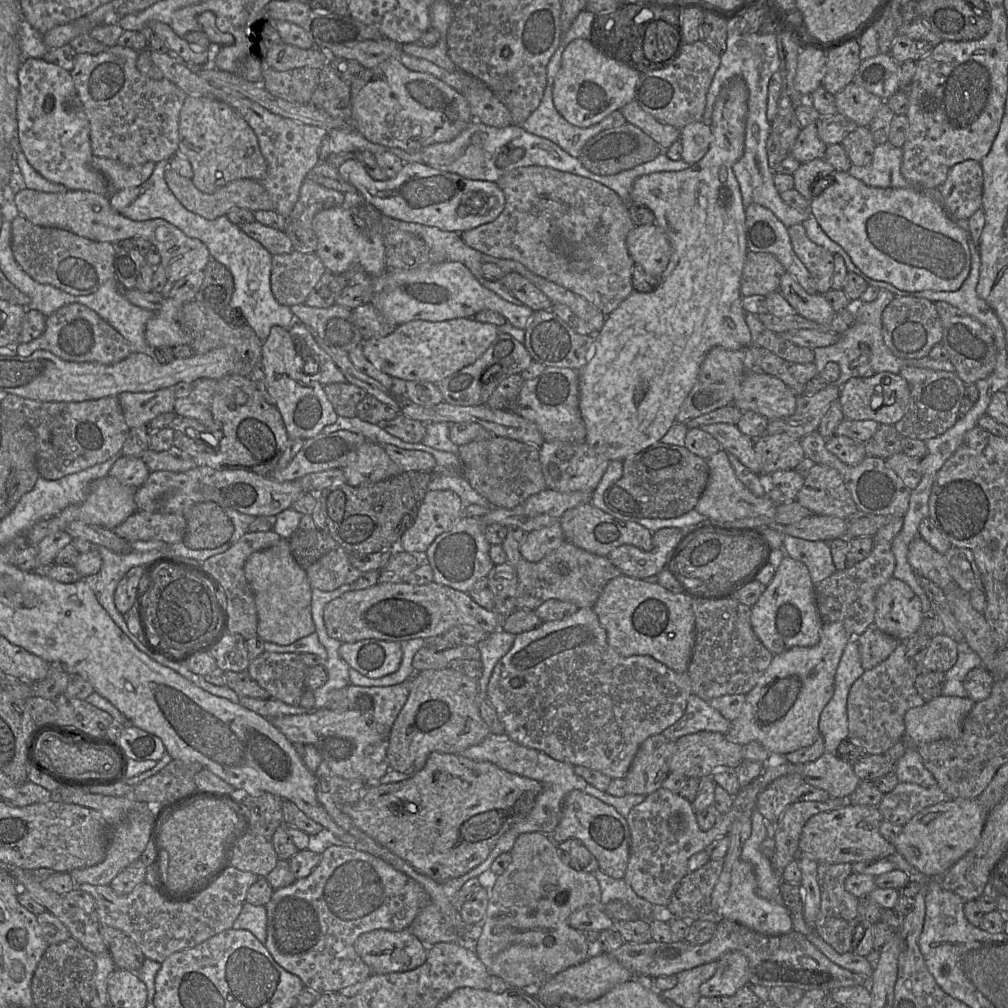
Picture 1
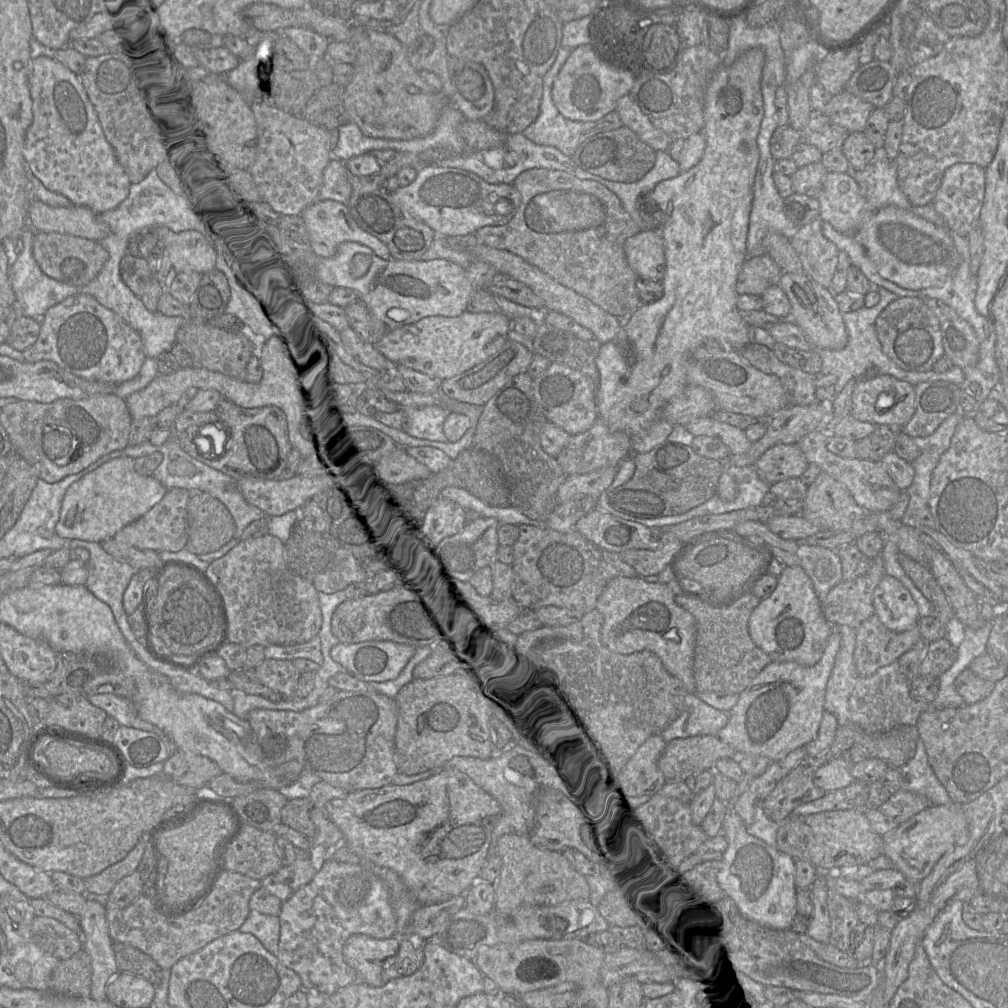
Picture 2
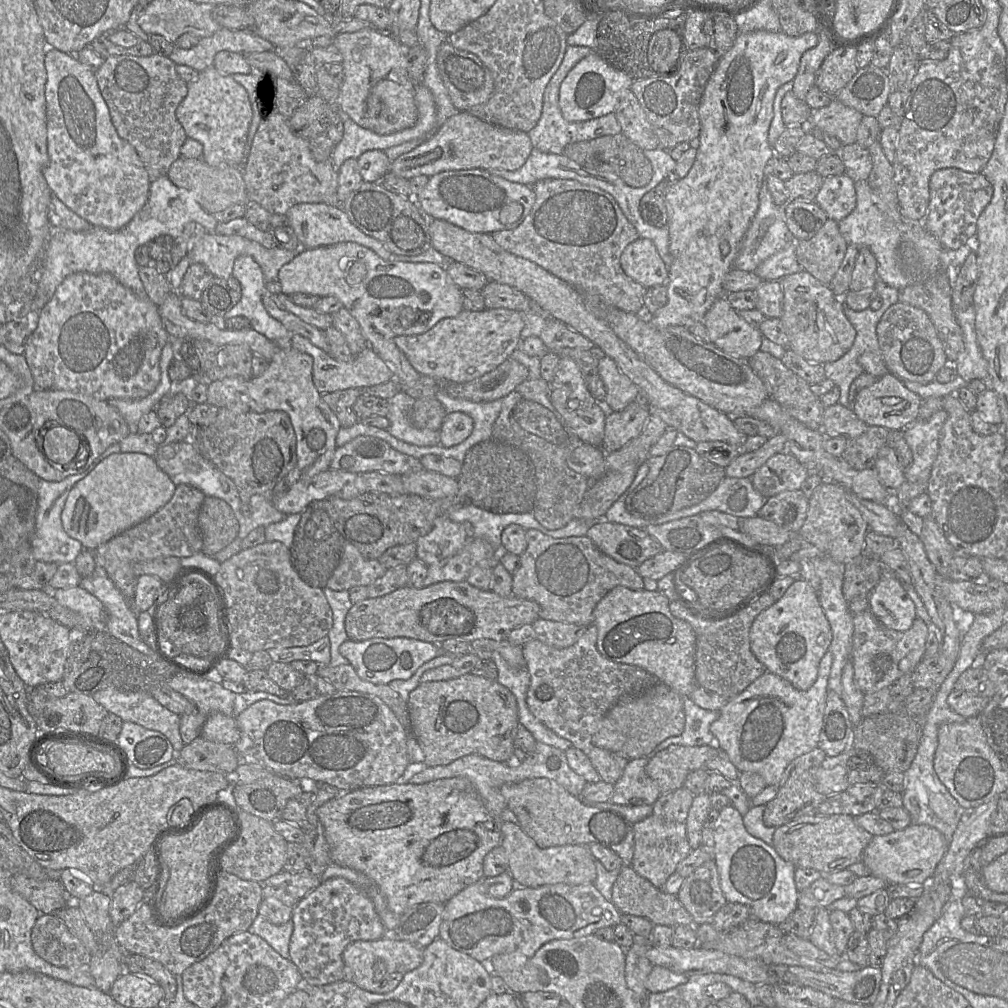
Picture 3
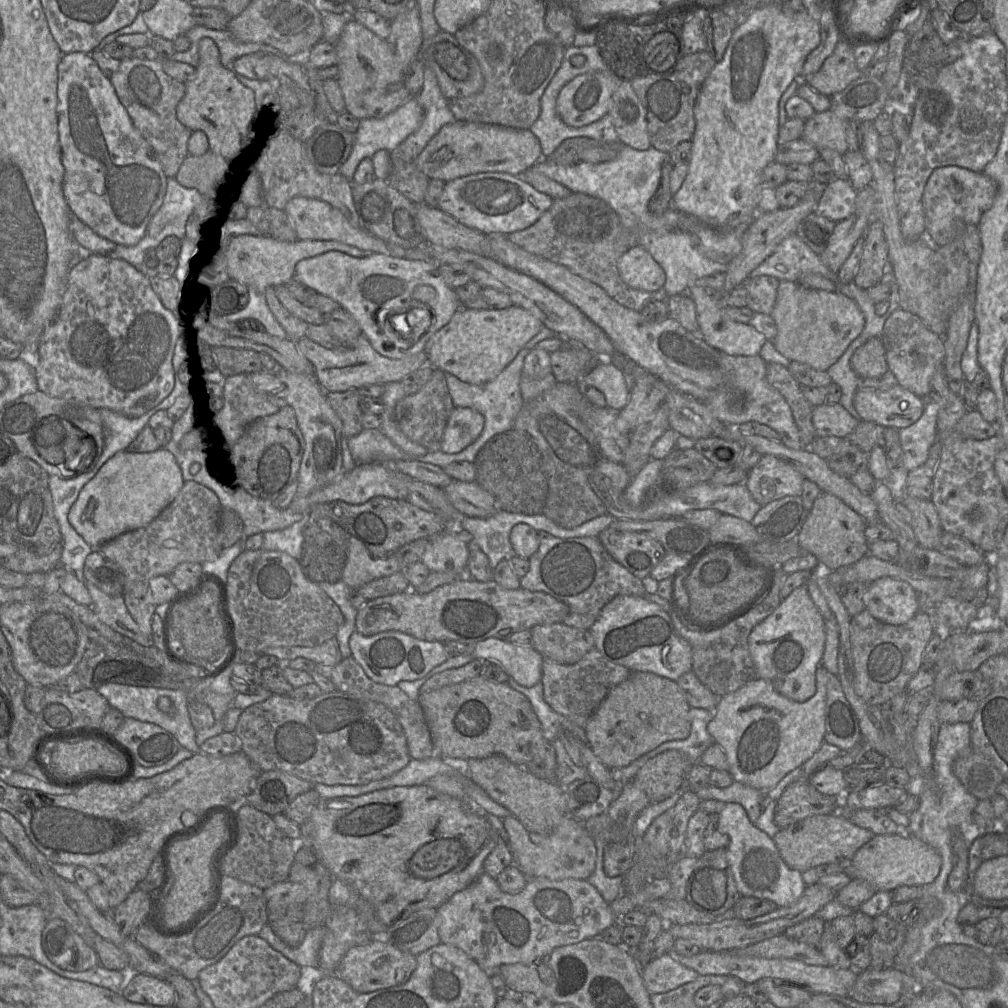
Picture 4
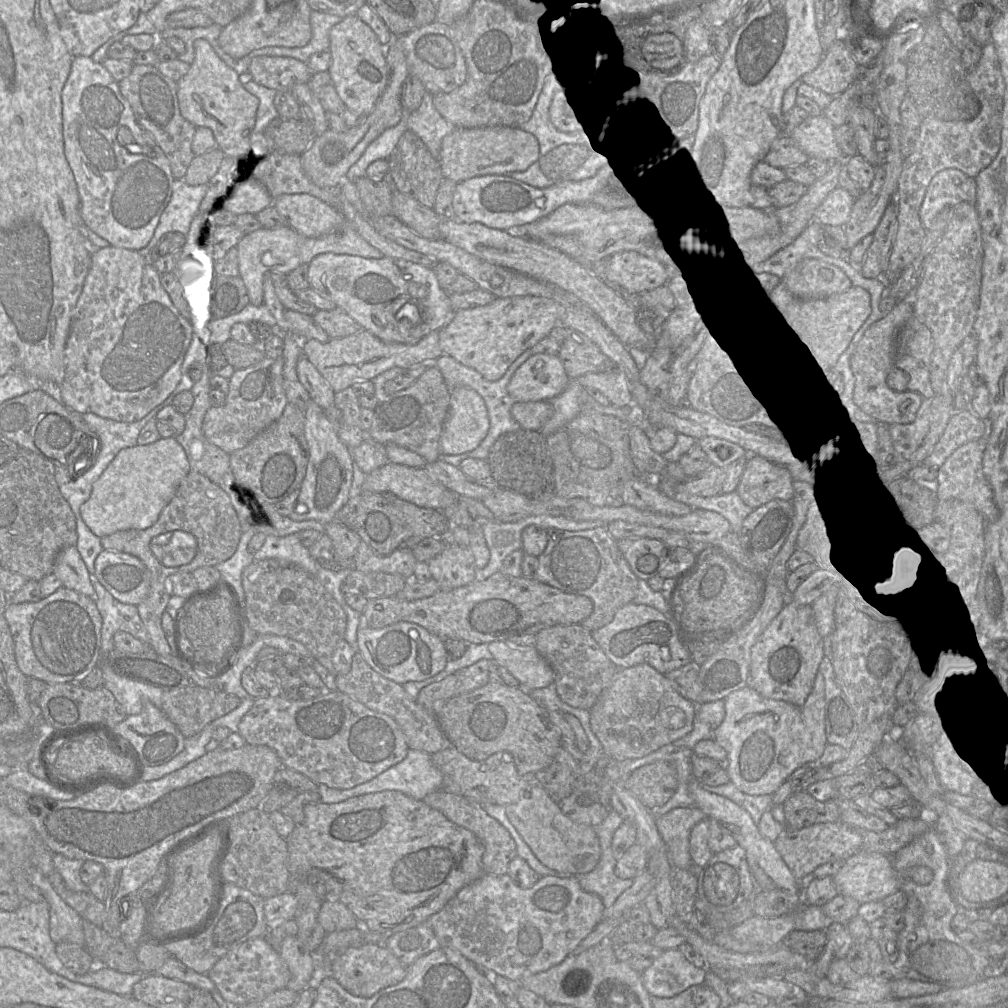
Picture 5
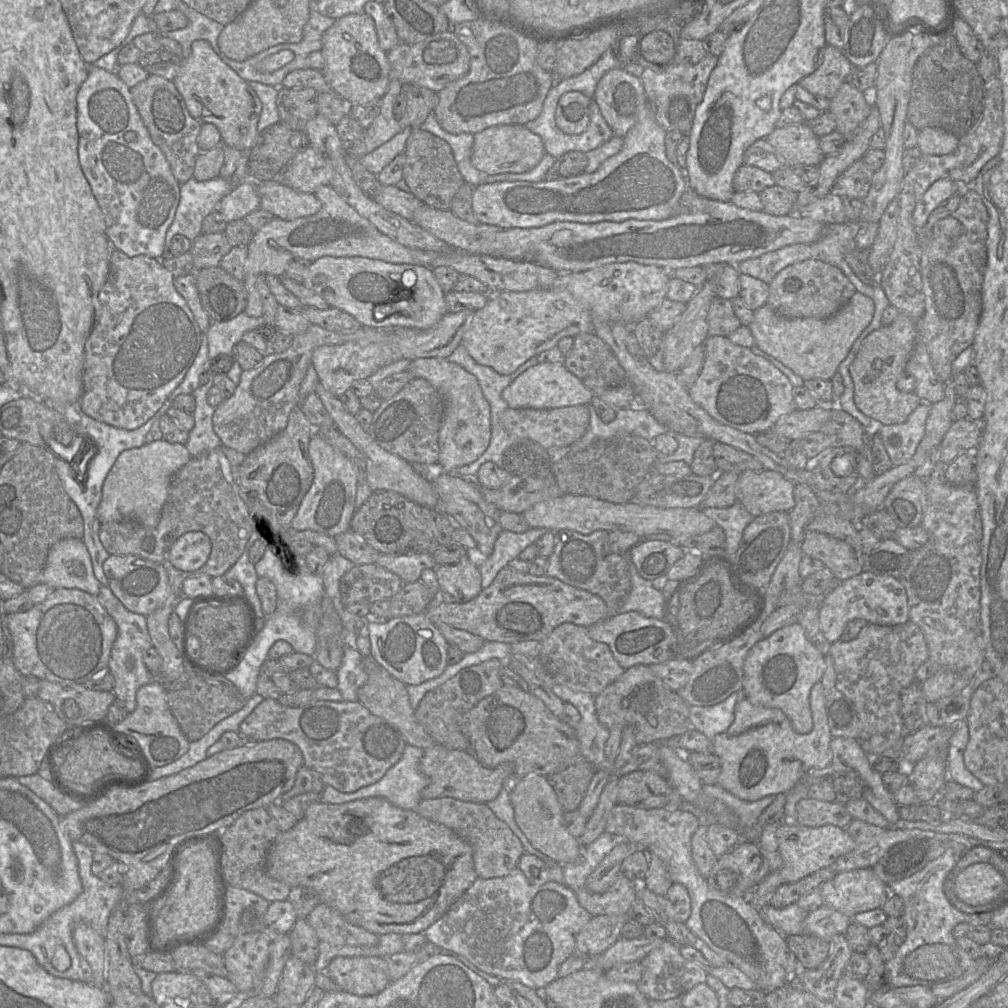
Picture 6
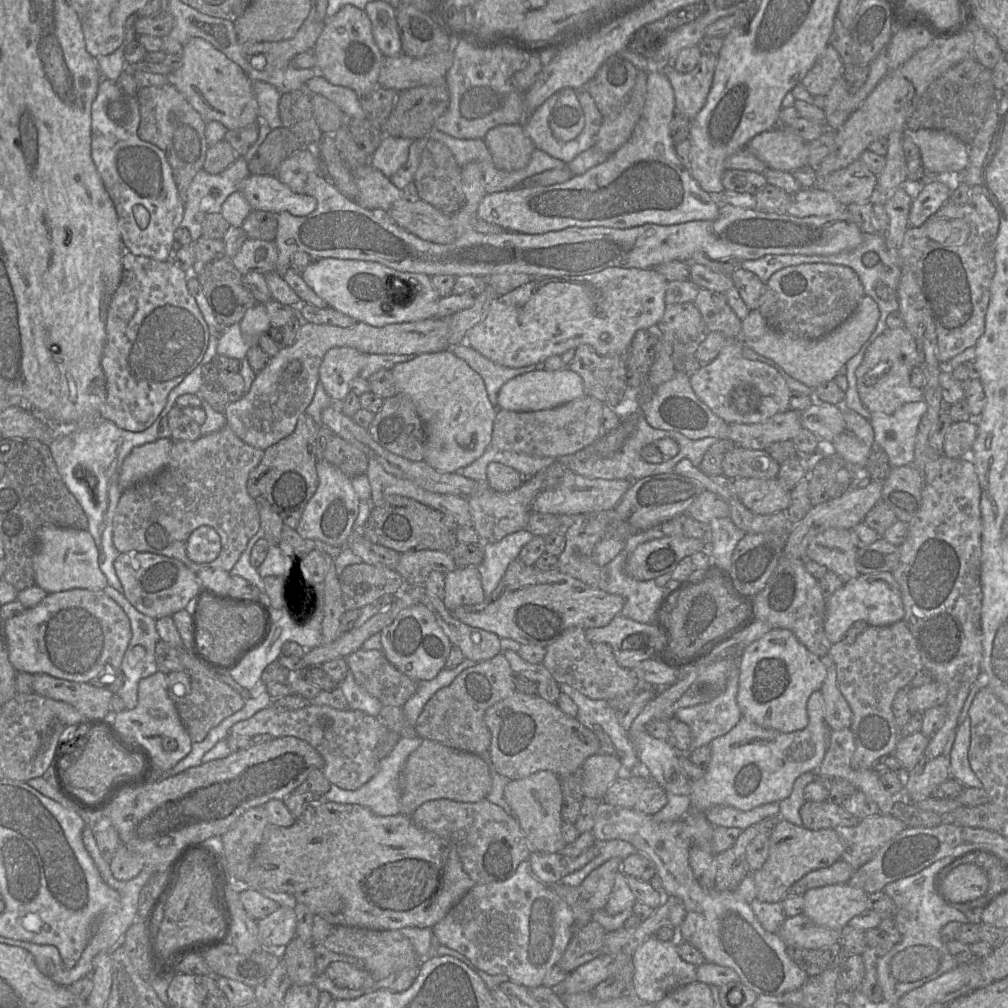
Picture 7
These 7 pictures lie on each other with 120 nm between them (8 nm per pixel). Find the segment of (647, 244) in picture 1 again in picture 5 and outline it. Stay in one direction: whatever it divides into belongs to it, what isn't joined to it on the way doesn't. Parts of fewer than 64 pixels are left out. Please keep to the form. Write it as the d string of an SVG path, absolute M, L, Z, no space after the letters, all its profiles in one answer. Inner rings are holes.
M621 251L609 257L606 276L631 293L653 290L670 281L669 271L636 251Z

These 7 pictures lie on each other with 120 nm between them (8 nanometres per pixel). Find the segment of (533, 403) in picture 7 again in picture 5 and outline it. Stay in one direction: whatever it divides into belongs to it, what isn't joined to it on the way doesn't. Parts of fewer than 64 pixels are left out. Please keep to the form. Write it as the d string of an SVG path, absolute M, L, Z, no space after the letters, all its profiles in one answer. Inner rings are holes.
M534 354L513 375L507 391L516 402L549 401L561 394L569 382L557 356Z

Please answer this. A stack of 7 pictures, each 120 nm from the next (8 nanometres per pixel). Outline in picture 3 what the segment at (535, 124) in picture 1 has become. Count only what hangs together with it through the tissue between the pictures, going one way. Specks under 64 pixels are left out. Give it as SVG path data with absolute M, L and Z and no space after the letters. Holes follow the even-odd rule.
M567 46L563 60L545 87L543 94L542 110L536 125L527 132L534 148L545 153L562 154L566 145L574 142L591 140L605 135L621 133L621 126L616 119L614 112L610 112L598 118L569 122L564 119L559 108L559 88L568 72L584 57L594 52L585 46Z

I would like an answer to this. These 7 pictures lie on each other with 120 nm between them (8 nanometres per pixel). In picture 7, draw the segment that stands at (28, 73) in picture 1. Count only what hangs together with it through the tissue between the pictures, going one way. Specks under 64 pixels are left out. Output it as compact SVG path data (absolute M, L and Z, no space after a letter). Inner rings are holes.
M102 78L91 106L91 157L113 201L125 252L147 256L157 261L168 261L174 252L174 233L184 217L184 202L179 197L166 155L157 146L139 138L139 123L139 103L136 96L125 94L117 82ZM136 205L143 206L149 212L149 224L144 229L141 229L135 220L133 208Z

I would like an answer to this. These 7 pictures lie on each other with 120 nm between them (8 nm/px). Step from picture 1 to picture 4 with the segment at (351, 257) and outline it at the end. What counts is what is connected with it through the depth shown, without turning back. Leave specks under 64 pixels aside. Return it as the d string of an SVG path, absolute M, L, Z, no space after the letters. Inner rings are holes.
M294 197L287 202L284 212L296 231L297 240L339 241L369 253L390 255L389 247L383 240L360 227L352 226L338 209L327 202L306 197Z

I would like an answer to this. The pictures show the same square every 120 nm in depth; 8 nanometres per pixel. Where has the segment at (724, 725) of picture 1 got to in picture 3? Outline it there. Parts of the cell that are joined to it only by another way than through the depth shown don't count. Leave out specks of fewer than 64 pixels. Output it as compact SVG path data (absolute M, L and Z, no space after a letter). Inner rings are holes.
M683 697L685 728L681 735L667 738L655 749L659 752L670 745L703 746L714 744L715 737L710 725L719 717L719 712L703 709L689 697Z

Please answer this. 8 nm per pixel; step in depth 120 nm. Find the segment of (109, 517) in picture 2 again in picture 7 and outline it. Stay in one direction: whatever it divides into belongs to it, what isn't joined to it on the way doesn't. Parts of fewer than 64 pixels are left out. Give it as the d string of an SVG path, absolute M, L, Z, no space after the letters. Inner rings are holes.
M159 438L134 447L123 460L119 485L123 490L157 474L167 465L174 440Z

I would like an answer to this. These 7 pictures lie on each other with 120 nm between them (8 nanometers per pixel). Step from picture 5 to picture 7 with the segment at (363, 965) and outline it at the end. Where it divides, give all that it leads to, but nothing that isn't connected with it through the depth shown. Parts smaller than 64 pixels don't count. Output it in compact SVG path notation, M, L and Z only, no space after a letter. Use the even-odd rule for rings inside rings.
M343 961L330 963L324 975L336 986L354 990L360 988L371 990L376 982L365 968L359 969Z

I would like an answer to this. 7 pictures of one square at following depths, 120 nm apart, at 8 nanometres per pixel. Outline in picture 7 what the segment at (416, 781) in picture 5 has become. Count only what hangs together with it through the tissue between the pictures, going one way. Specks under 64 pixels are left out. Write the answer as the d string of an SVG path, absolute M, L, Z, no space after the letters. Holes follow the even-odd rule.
M401 737L394 749L379 761L376 774L357 790L344 790L331 784L329 791L324 795L324 801L340 804L358 804L369 808L378 816L393 816L401 813L401 774L408 756L415 751L423 739L415 737Z

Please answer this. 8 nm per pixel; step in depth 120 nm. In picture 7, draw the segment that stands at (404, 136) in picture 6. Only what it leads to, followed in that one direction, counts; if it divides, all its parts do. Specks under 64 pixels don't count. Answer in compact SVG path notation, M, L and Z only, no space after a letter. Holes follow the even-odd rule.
M384 135L369 164L389 179L407 162L412 140Z

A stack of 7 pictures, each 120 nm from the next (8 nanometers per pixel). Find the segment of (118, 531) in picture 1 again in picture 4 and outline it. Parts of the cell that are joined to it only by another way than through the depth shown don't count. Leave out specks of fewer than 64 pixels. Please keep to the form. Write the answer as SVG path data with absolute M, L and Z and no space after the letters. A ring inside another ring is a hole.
M185 481L177 497L148 525L126 532L94 548L115 563L124 576L125 605L146 637L152 637L152 618L156 606L149 588L150 579L169 576L183 562L202 564L215 560L224 549L220 544L219 518L222 506L209 488Z

